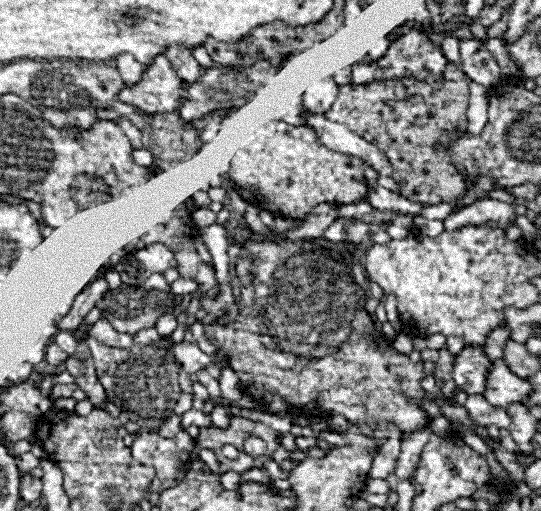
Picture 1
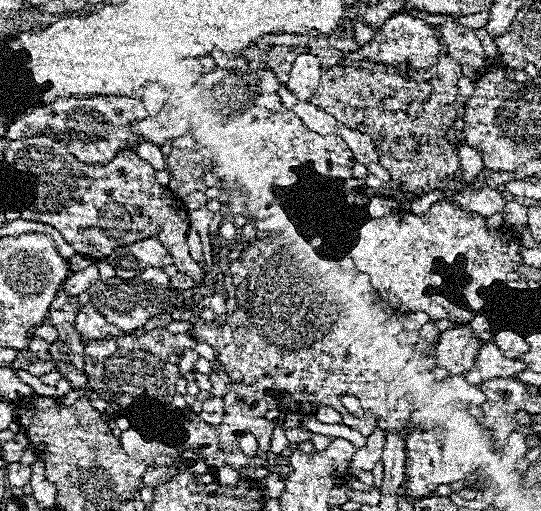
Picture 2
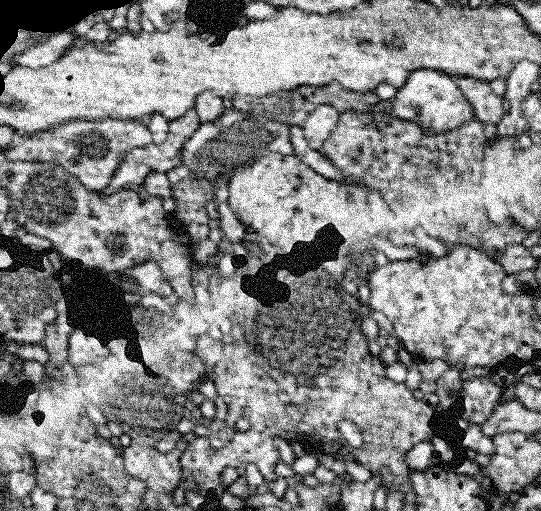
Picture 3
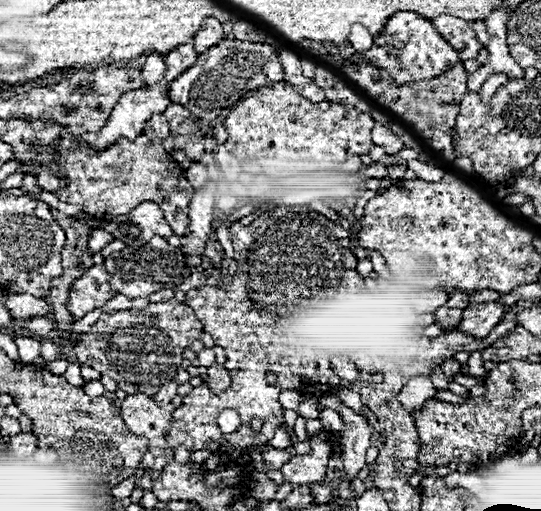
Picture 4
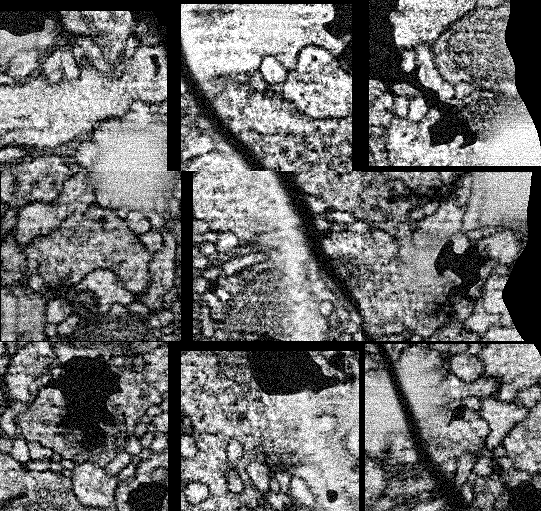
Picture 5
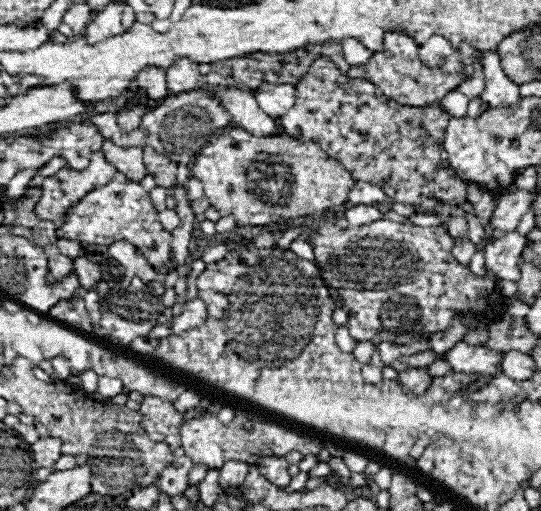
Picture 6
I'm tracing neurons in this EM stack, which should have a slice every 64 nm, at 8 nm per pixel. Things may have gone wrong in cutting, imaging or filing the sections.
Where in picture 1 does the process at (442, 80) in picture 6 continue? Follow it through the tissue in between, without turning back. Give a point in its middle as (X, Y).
(414, 56)

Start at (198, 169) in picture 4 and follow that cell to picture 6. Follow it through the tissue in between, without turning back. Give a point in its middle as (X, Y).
(169, 221)

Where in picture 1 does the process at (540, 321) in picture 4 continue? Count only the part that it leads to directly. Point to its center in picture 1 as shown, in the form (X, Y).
(518, 358)

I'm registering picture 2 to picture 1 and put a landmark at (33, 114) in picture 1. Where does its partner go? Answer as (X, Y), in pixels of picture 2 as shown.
(65, 148)

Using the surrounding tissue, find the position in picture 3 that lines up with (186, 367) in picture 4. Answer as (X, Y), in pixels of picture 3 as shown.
(190, 419)

